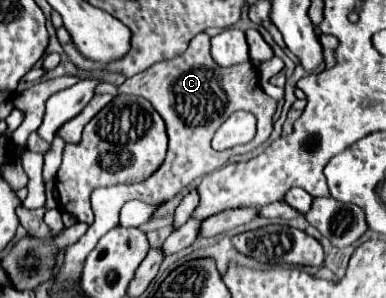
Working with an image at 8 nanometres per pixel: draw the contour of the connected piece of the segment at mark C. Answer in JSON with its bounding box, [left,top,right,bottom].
[59,33,277,281]

